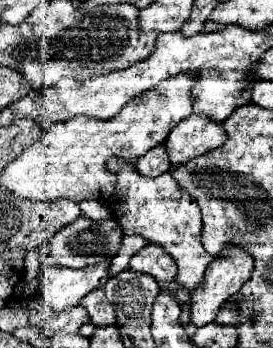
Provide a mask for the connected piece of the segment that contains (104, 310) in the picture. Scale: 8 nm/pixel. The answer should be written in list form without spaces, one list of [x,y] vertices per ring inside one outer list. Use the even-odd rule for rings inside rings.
[[[96,289],[92,291],[92,295],[86,295],[82,301],[80,301],[82,307],[86,307],[88,315],[90,315],[90,321],[96,325],[96,327],[110,327],[110,325],[116,325],[116,315],[112,311],[112,305],[108,303],[108,299],[104,297],[104,289]]]

